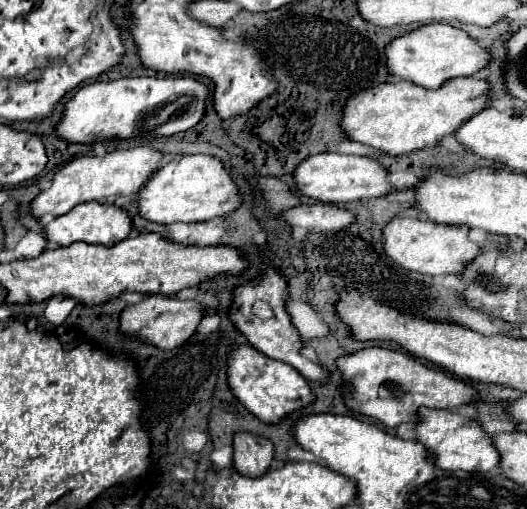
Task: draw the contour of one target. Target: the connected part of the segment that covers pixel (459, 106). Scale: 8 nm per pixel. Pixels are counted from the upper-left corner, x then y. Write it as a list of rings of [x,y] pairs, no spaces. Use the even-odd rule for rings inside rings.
[[[453,78],[453,82],[447,82],[445,86],[437,90],[427,90],[423,86],[417,86],[413,82],[387,82],[385,86],[377,86],[377,90],[365,90],[357,94],[357,98],[349,98],[349,106],[345,106],[345,116],[343,116],[343,130],[349,134],[351,140],[369,144],[385,154],[391,156],[401,156],[409,154],[415,150],[423,150],[429,146],[439,144],[445,136],[455,134],[455,130],[471,116],[479,114],[485,110],[489,104],[489,82],[481,78]]]

